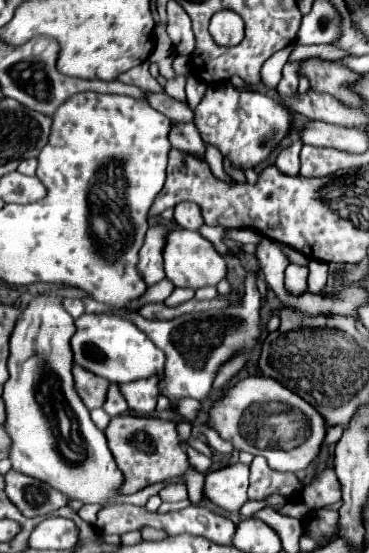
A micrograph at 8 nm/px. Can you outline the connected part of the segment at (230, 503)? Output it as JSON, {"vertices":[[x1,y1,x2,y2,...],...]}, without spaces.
{"vertices":[[232,463,218,471,206,473,204,497,226,511,238,511,242,503,248,499,248,475,250,469,242,463]]}

